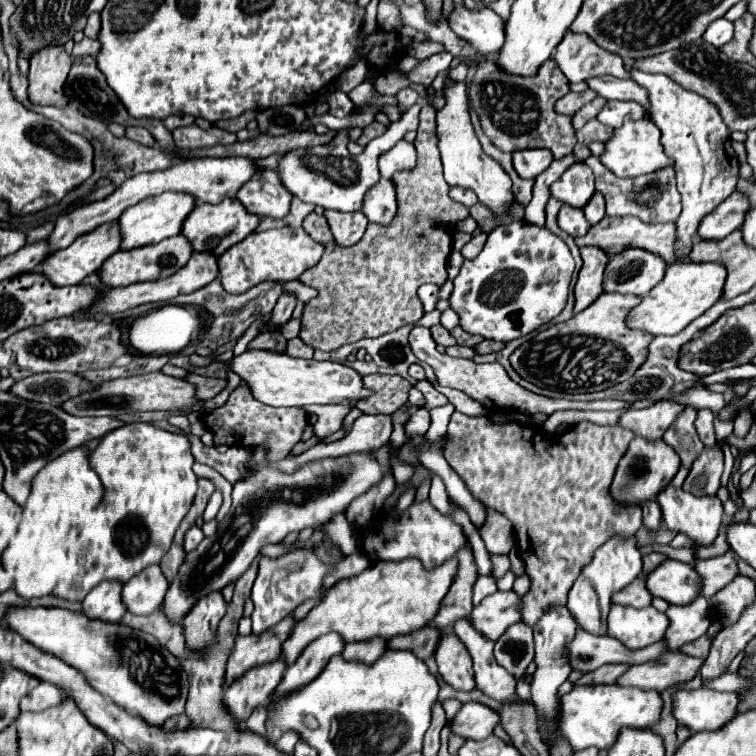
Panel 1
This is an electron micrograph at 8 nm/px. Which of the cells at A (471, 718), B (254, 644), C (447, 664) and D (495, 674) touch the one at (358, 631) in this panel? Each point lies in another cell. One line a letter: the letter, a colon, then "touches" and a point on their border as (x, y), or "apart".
A: apart
B: touches (286, 639)
C: apart
D: apart

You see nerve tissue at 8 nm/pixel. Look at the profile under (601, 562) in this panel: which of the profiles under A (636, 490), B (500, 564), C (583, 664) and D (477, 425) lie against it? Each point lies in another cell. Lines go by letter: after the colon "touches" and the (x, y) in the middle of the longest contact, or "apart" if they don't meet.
A: apart
B: apart
C: touches (591, 632)
D: touches (591, 558)

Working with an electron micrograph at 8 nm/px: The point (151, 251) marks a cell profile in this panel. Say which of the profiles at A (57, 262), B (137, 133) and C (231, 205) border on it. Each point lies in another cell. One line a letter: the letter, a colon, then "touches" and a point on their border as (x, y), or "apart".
A: touches (107, 258)
B: apart
C: touches (188, 241)

